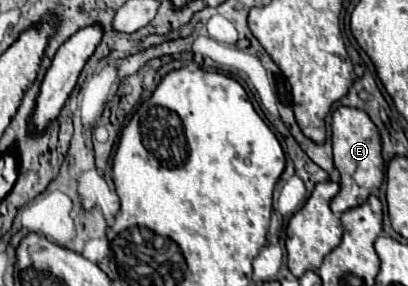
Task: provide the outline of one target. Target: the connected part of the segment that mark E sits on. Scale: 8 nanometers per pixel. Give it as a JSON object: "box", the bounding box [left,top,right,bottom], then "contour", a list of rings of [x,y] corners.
{"box":[331,107,383,215],"contour":[[[339,107],[333,113],[333,159],[335,167],[341,173],[341,191],[331,199],[331,211],[341,215],[343,211],[363,205],[373,189],[377,189],[383,181],[383,157],[381,157],[381,139],[379,131],[369,119],[369,115],[361,109]]]}

